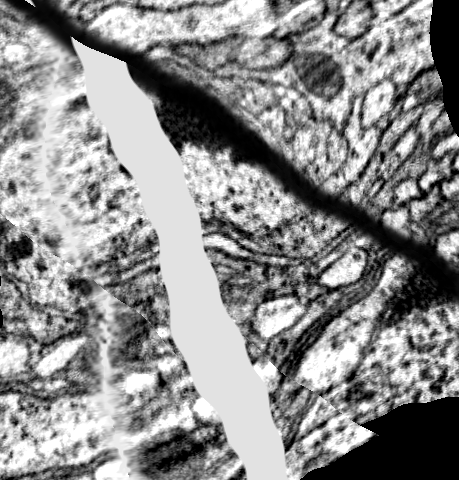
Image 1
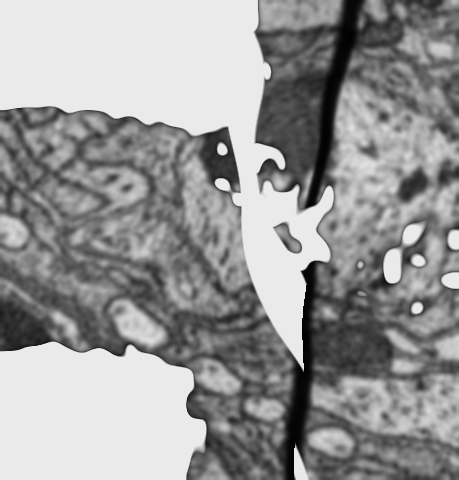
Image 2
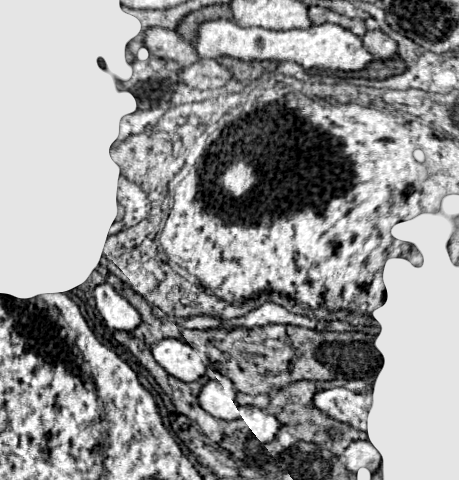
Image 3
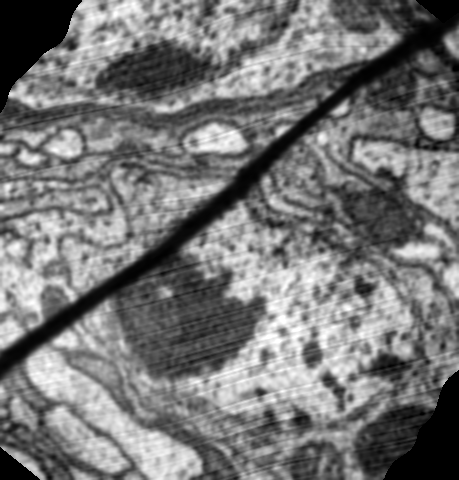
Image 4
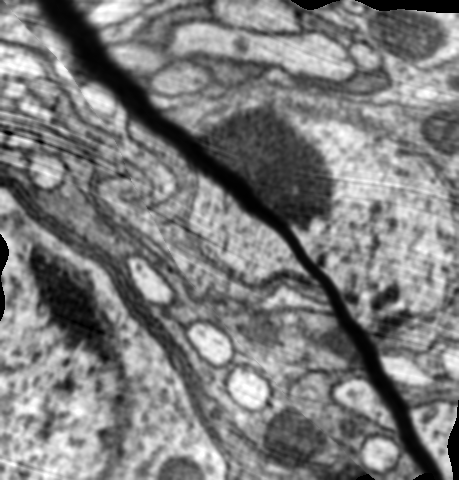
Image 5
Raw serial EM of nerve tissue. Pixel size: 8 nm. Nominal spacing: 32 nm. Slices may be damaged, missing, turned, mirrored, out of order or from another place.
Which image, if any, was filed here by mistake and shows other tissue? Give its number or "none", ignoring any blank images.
none

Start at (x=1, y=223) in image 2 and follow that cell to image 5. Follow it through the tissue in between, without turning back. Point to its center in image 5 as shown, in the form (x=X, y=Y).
(x=44, y=171)

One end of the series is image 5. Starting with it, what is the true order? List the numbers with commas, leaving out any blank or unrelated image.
5, 3, 1, 4, 2

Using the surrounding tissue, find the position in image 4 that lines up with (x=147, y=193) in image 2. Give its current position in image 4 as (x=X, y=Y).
(x=124, y=229)

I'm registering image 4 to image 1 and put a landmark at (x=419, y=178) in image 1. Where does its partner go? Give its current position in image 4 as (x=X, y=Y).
(x=10, y=155)

